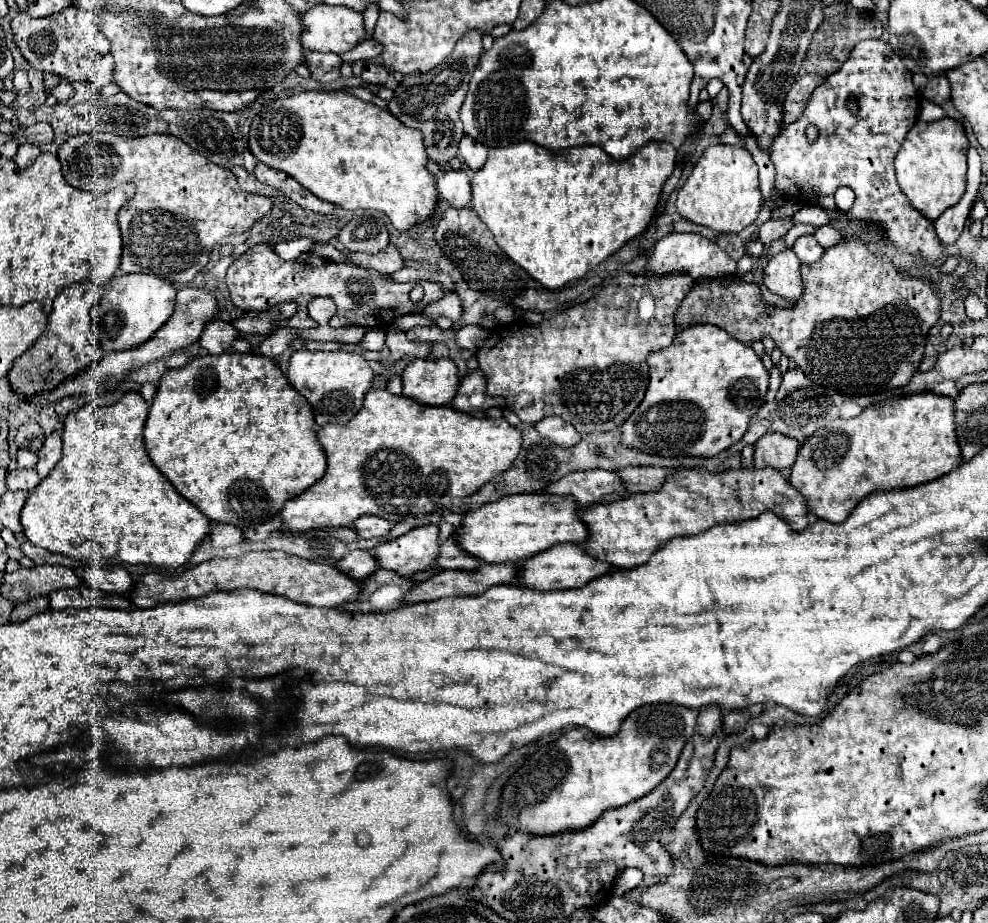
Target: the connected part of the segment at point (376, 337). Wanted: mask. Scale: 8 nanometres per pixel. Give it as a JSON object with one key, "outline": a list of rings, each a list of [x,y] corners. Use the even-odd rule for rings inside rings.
{"outline":[[[369,329],[365,337],[360,342],[366,350],[377,351],[384,347],[386,340],[386,333],[382,329]]]}

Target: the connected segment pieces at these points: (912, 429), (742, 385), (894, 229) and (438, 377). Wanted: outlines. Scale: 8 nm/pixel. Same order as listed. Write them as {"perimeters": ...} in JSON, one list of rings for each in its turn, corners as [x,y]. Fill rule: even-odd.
{"perimeters":[[[[934,393],[866,407],[854,419],[836,419],[818,429],[800,447],[788,481],[802,493],[810,513],[842,523],[870,493],[916,487],[956,469],[962,459],[954,427],[954,399]]],[[[692,325],[678,331],[674,343],[648,357],[650,383],[644,401],[622,425],[622,443],[626,447],[662,455],[662,457],[714,457],[742,439],[748,421],[764,403],[768,391],[768,371],[750,345],[742,345],[726,331],[714,325]]],[[[872,39],[872,41],[860,41],[854,51],[850,53],[846,65],[834,75],[830,75],[820,87],[814,89],[806,111],[802,117],[784,127],[782,133],[774,139],[770,159],[776,165],[776,193],[788,195],[792,203],[798,205],[822,205],[824,209],[836,209],[834,203],[834,193],[838,187],[850,187],[856,193],[854,207],[850,209],[852,217],[868,221],[872,227],[882,227],[884,235],[888,235],[902,251],[922,255],[924,259],[940,259],[944,255],[942,243],[934,231],[934,225],[918,213],[908,197],[898,189],[896,173],[894,173],[894,157],[906,139],[906,133],[910,127],[914,127],[918,119],[918,109],[920,109],[920,95],[912,85],[912,73],[902,65],[902,59],[892,51],[888,43],[882,39]],[[848,99],[862,101],[858,105],[858,113],[848,111]],[[816,125],[820,135],[814,145],[806,141],[806,127]]],[[[422,357],[406,367],[402,383],[404,395],[414,401],[424,405],[450,405],[460,385],[460,373],[450,357]]]]}

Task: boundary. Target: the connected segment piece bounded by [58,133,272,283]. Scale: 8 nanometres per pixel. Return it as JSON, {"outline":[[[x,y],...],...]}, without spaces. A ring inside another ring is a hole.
{"outline":[[[84,133],[70,137],[58,147],[58,159],[62,163],[64,179],[86,191],[112,191],[122,183],[134,183],[136,195],[118,213],[124,251],[122,251],[122,273],[148,271],[170,283],[190,283],[196,271],[202,271],[210,259],[212,247],[228,237],[240,235],[254,227],[272,209],[272,199],[264,195],[246,193],[238,187],[232,171],[210,163],[206,157],[190,149],[184,141],[174,135],[146,135],[146,137],[118,137],[110,133]]]}

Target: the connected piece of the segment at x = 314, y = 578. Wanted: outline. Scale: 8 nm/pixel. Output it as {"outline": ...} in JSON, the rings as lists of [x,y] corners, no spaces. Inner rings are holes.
{"outline":[[[248,551],[238,557],[214,557],[180,575],[166,575],[164,571],[144,573],[136,579],[128,599],[138,609],[150,609],[158,603],[186,601],[202,597],[210,591],[234,591],[238,587],[258,589],[262,593],[280,595],[312,607],[340,607],[348,601],[356,601],[360,595],[360,583],[350,577],[342,577],[336,567],[320,565],[296,555],[286,555],[282,551]]]}

